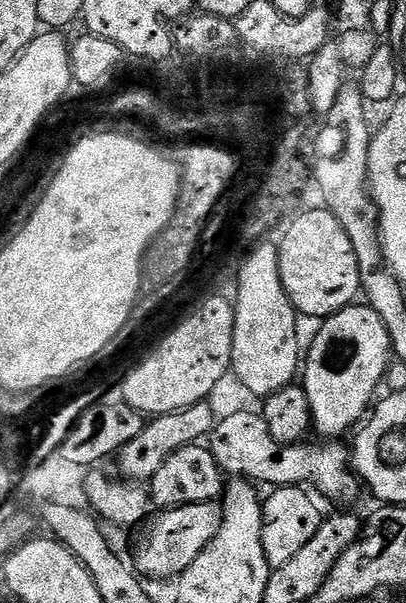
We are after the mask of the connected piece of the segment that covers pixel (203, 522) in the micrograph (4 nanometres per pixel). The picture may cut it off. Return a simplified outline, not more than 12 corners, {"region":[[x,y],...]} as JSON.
{"region":[[219,502],[157,510],[131,559],[175,580],[218,533]]}

